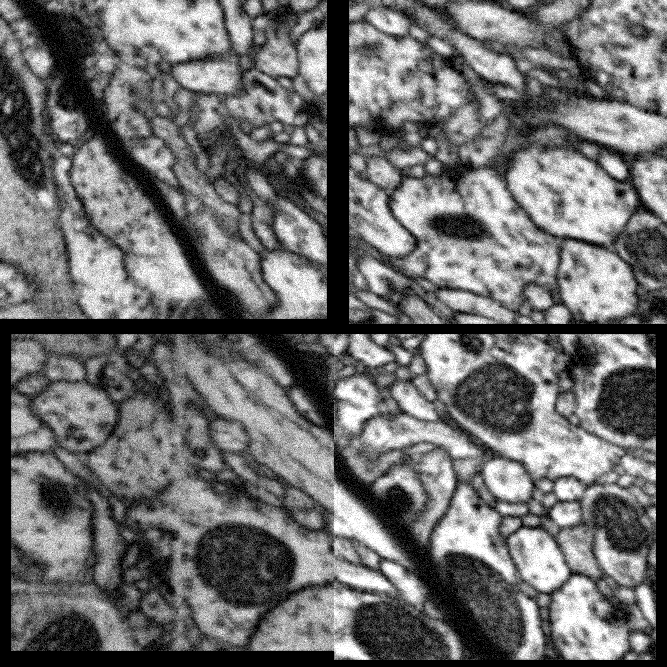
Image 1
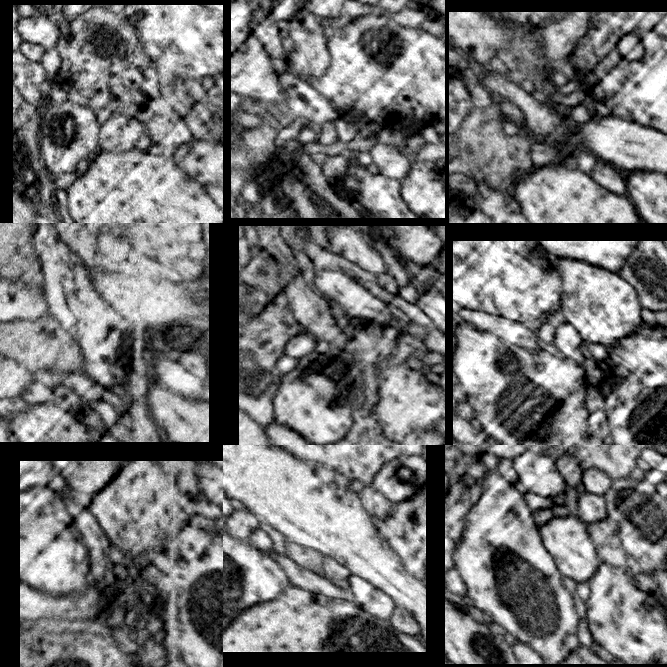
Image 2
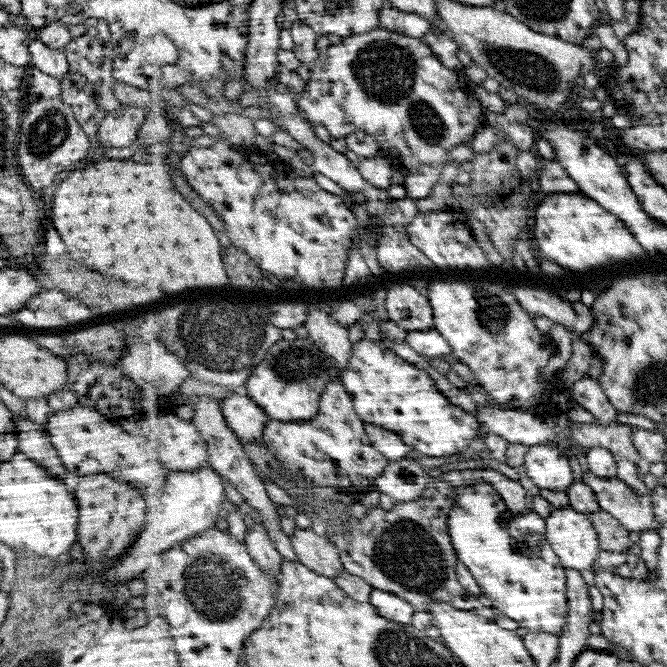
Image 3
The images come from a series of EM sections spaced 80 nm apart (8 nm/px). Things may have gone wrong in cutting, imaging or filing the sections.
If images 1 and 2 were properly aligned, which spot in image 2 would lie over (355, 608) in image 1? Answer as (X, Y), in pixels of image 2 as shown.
(321, 618)

